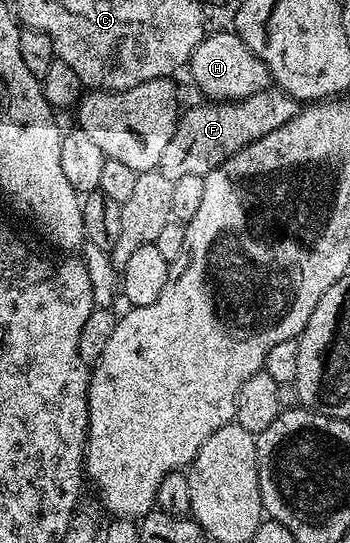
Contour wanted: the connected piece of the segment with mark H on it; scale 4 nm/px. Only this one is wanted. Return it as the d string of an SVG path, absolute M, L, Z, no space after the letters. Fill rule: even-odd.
M232 29L206 33L187 63L193 82L214 103L237 102L271 86L269 69Z

